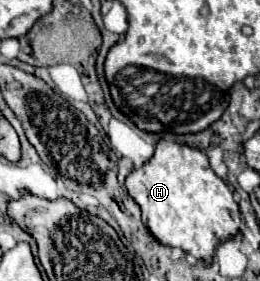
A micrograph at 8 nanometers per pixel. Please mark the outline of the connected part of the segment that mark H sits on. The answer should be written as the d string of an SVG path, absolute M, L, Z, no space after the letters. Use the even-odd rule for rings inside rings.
M161 140L153 158L133 170L125 186L129 196L139 204L143 224L165 246L181 248L203 264L213 262L217 246L231 240L241 230L241 212L233 200L231 188L219 178L207 160L207 154L171 140Z

